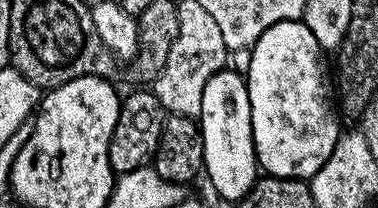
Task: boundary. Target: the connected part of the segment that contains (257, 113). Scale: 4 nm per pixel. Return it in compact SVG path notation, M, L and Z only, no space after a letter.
M303 19L278 22L257 38L250 55L246 79L257 165L270 176L308 180L326 166L326 158L334 154L334 146L342 135L324 89L318 38L310 34Z

